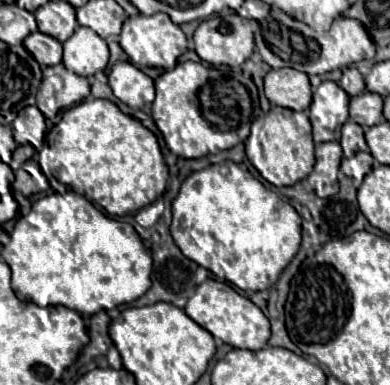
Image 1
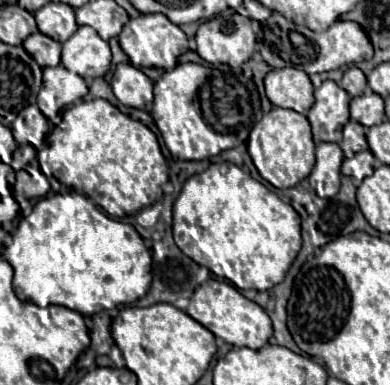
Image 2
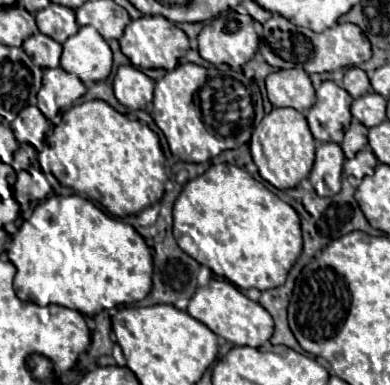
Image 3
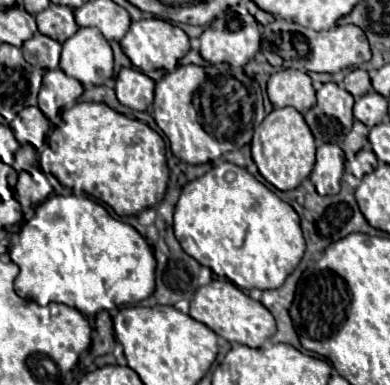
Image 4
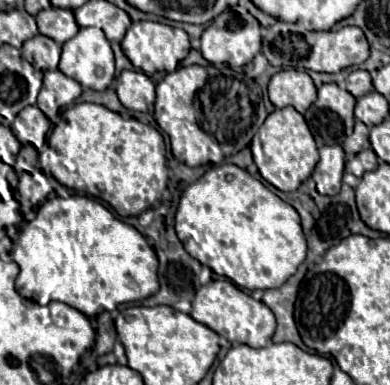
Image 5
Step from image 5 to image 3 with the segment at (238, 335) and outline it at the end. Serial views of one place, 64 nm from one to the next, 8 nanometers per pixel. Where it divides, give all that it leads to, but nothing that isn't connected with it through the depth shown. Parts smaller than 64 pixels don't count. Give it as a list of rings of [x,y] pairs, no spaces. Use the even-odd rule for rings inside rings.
[[[210,280],[208,286],[202,286],[196,290],[188,304],[188,314],[202,324],[206,324],[216,336],[222,336],[224,340],[236,344],[236,346],[252,346],[260,348],[266,344],[274,332],[272,316],[258,304],[246,298],[234,284],[228,280]]]

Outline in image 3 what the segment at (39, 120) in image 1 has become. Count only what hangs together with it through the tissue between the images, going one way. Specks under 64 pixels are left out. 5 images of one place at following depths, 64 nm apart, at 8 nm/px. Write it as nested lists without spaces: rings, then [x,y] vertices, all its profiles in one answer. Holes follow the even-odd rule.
[[[35,105],[26,106],[18,113],[16,120],[12,122],[12,132],[18,142],[28,142],[36,150],[44,148],[44,138],[50,128],[50,122],[44,118]]]

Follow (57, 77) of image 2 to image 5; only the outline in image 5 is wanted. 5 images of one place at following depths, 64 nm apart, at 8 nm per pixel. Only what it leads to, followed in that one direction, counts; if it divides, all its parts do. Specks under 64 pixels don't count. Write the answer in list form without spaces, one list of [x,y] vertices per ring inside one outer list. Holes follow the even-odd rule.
[[[60,70],[44,72],[44,84],[38,94],[38,108],[46,114],[46,118],[52,122],[52,96],[58,108],[68,108],[76,102],[82,88],[76,80],[64,76]]]

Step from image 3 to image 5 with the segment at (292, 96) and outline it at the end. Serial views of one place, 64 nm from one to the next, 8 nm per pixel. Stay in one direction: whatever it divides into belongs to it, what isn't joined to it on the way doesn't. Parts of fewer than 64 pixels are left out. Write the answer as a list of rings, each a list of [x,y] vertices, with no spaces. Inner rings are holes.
[[[280,70],[268,84],[268,96],[276,108],[294,106],[300,114],[304,114],[316,102],[316,88],[308,72]]]

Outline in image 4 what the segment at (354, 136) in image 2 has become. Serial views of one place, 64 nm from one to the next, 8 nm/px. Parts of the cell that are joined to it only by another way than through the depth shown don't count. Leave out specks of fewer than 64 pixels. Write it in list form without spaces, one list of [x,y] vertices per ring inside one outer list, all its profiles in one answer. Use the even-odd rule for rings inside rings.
[[[356,120],[352,130],[348,132],[348,136],[342,142],[342,150],[344,150],[346,158],[352,160],[352,156],[356,156],[356,152],[360,152],[366,144],[368,144],[368,128]]]

